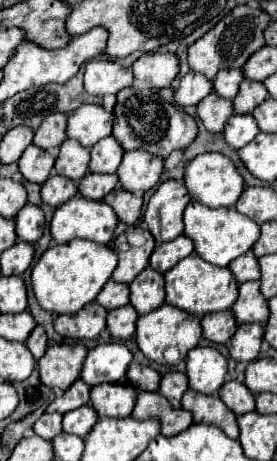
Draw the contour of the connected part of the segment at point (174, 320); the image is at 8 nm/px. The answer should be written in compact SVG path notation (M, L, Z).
M163 303L159 309L147 313L147 315L141 315L139 321L137 321L137 345L139 349L143 351L143 355L151 361L157 361L157 363L165 363L163 359L163 351L171 345L175 345L181 353L181 359L185 359L187 351L191 351L193 347L197 347L199 339L201 339L201 319L195 317L195 315L189 315L189 313L183 313L181 309L175 309L173 305L167 305Z

